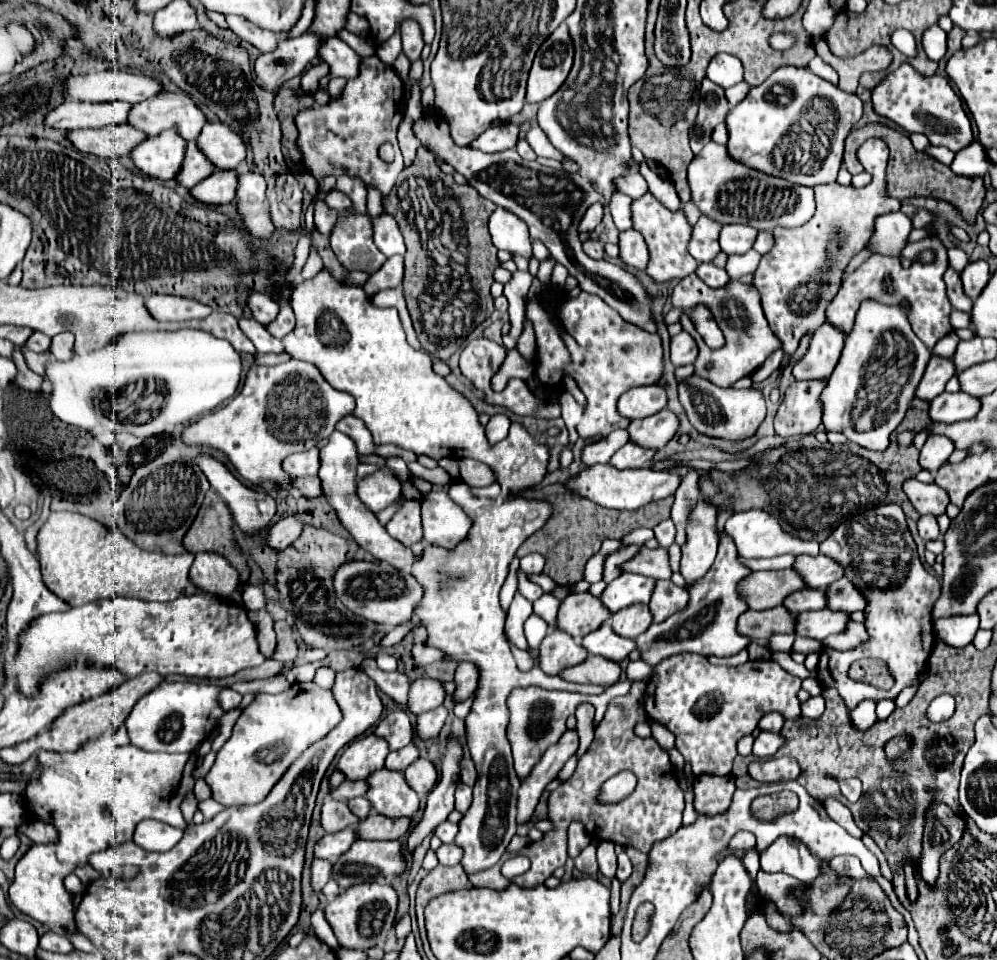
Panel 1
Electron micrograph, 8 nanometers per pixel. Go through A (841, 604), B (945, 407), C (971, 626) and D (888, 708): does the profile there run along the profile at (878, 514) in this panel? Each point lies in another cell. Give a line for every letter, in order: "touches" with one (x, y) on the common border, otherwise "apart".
A: touches (860, 589)
B: apart
C: touches (935, 631)
D: touches (885, 698)

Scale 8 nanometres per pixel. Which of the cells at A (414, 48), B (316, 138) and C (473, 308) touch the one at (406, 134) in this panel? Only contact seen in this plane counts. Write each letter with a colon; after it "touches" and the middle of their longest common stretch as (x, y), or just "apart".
A: apart
B: touches (397, 141)
C: touches (414, 158)

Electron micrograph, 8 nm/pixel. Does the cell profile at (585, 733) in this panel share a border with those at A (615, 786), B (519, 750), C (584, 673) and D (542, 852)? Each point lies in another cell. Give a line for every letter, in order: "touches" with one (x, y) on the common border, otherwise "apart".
A: apart
B: touches (594, 710)
C: apart
D: touches (589, 744)

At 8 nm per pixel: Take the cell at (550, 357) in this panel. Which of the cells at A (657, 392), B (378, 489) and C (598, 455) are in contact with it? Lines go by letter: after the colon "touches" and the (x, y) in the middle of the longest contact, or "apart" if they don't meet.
A: touches (625, 392)
B: apart
C: touches (608, 434)

